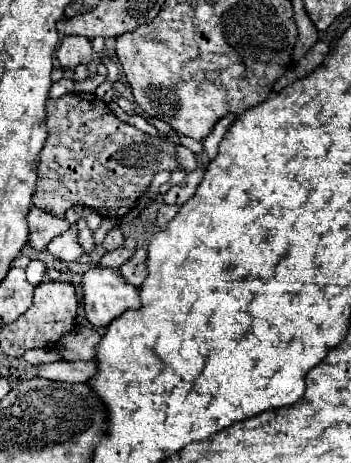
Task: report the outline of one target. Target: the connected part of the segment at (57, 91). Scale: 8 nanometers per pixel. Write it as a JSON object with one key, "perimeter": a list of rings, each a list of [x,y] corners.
{"perimeter":[[[62,78],[60,82],[52,84],[52,88],[50,88],[50,98],[62,98],[62,96],[72,94],[72,92],[74,92],[74,82]]]}

